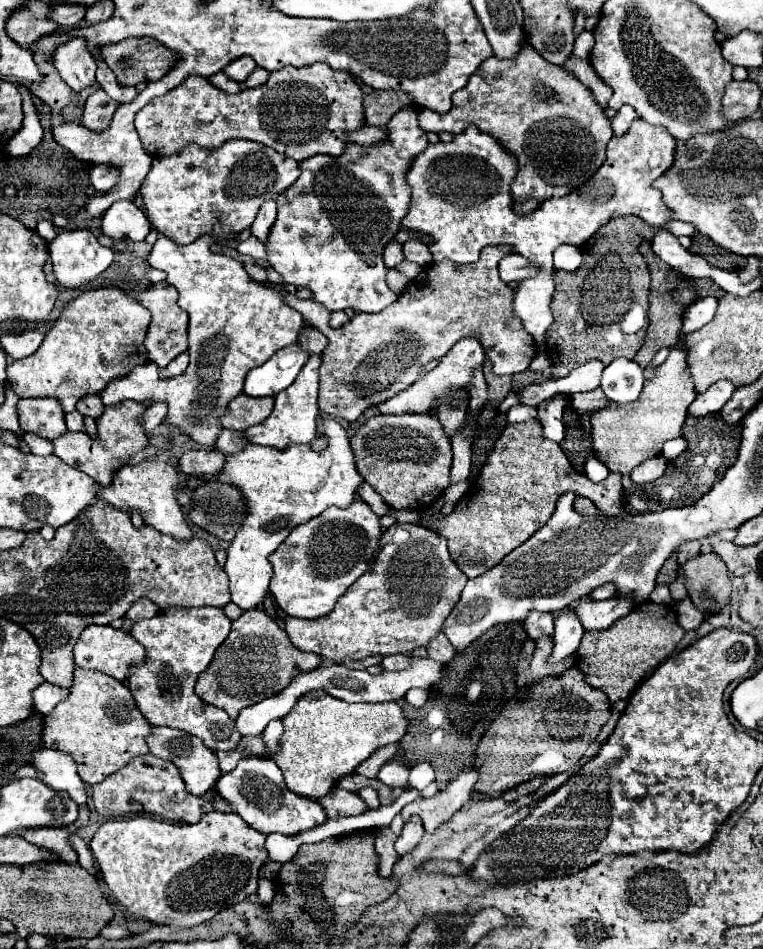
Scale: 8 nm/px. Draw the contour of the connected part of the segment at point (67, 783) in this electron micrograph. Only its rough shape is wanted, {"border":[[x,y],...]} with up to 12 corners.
{"border":[[39,747],[29,765],[53,791],[87,801],[71,755]]}

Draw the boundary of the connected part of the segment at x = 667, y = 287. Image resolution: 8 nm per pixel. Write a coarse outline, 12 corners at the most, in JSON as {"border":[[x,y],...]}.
{"border":[[655,257],[647,259],[649,327],[635,363],[645,369],[661,347],[675,347],[681,311],[697,297],[693,281],[673,277]]}

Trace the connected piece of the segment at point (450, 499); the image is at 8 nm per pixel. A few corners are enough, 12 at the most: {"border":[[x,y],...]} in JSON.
{"border":[[465,481],[445,489],[447,503],[457,503],[467,491]]}

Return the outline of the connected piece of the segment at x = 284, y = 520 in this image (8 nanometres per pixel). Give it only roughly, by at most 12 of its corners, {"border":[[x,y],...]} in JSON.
{"border":[[345,429],[329,444],[247,445],[217,479],[245,519],[227,549],[231,601],[263,603],[267,555],[333,505],[359,499]]}

